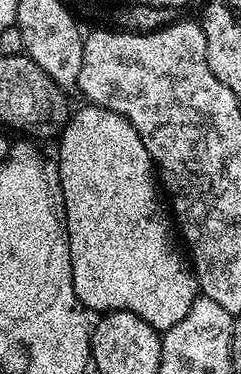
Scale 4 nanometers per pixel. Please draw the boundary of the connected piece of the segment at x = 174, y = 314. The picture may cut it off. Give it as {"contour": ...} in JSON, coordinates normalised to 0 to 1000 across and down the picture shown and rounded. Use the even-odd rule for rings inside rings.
{"contour":[[[369,281],[357,289],[353,307],[290,305],[286,332],[253,350],[232,385],[228,465],[253,481],[270,540],[270,610],[286,626],[303,770],[328,805],[373,834],[539,832],[560,837],[560,848],[593,848],[593,858],[627,866],[656,890],[680,890],[743,869],[822,799],[817,738],[743,658],[722,588],[676,532],[668,545],[651,524],[660,479],[643,465],[635,425],[610,409],[610,388],[593,388],[544,324],[502,307],[440,302],[415,286]]]}

